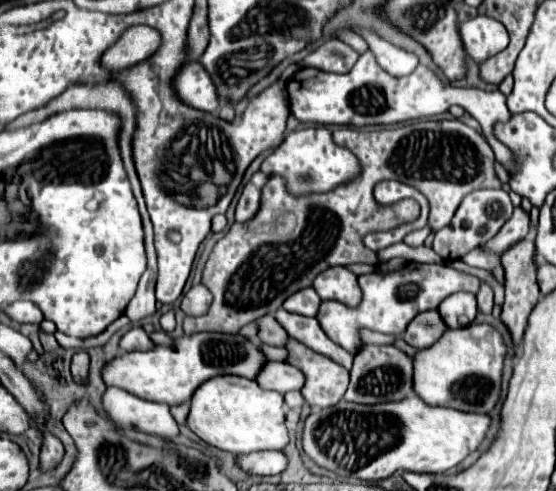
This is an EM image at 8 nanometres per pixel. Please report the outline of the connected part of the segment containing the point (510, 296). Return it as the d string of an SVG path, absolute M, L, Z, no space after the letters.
M524 238L516 246L512 246L508 252L502 254L502 266L506 272L506 300L504 300L500 318L510 328L512 340L516 344L520 344L524 328L528 324L528 316L534 310L534 304L540 300L540 290L536 284L536 268L534 268L534 260L532 260L534 250L536 250L534 242L530 238Z

